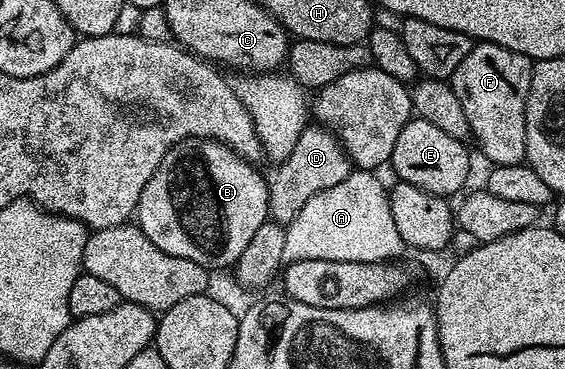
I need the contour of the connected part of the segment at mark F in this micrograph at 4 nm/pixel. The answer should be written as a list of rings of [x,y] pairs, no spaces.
[[[478,42],[468,56],[460,60],[460,68],[456,68],[454,75],[448,79],[450,87],[456,92],[456,100],[460,100],[460,105],[464,107],[464,116],[468,116],[473,141],[478,141],[487,163],[503,166],[526,162],[526,101],[533,71],[534,62],[528,56],[500,48],[491,42]]]

